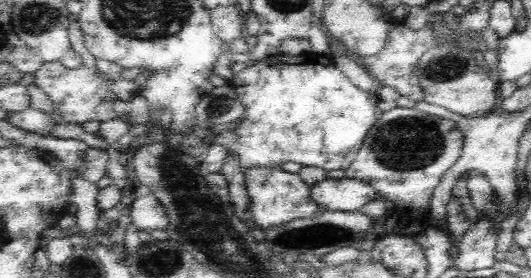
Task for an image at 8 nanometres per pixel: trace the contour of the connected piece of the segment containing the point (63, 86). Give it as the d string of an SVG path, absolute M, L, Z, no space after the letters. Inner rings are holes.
M68 31L71 37L71 45L73 51L82 57L83 65L79 69L67 69L63 67L61 62L42 63L39 71L34 75L35 86L39 87L43 93L49 96L49 99L54 103L58 121L63 121L68 124L81 125L87 121L103 122L115 119L115 110L113 110L113 101L117 98L111 90L105 88L105 84L99 78L95 71L96 57L89 54L89 50L83 45L81 41L81 33L73 33Z

